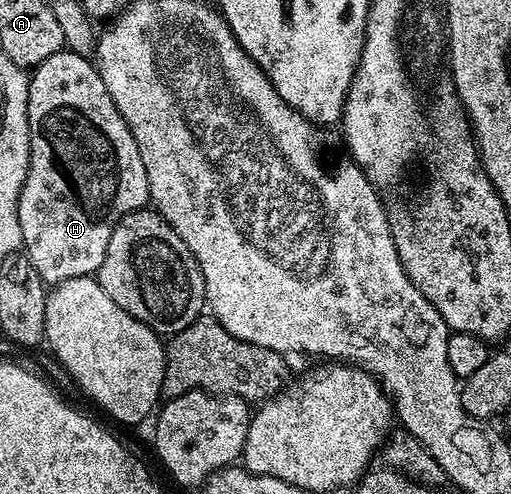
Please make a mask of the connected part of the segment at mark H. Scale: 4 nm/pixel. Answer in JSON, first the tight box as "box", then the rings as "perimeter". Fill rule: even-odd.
{"box":[17,48,150,284],"perimeter":[[[68,48],[55,56],[47,56],[47,60],[32,71],[27,120],[29,171],[17,205],[23,252],[46,284],[96,275],[115,224],[119,224],[123,216],[150,205],[147,168],[143,168],[139,144],[135,144],[131,128],[127,128],[123,116],[115,108],[115,100],[111,100],[111,92],[107,92],[107,84],[103,84],[96,65]]]}

